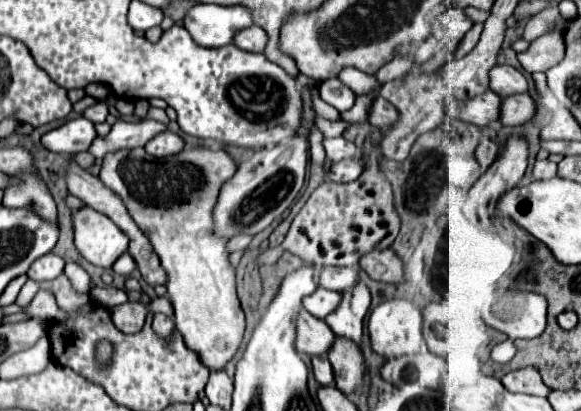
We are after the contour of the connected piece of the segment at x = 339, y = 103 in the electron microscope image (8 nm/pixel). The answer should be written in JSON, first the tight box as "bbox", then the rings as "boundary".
{"bbox":[319,79,355,113],"boundary":[[[329,79],[329,81],[323,81],[319,85],[319,93],[321,93],[321,99],[327,101],[329,105],[333,105],[339,113],[347,111],[353,107],[355,103],[355,93],[351,89],[347,89],[347,85],[339,79]]]}

